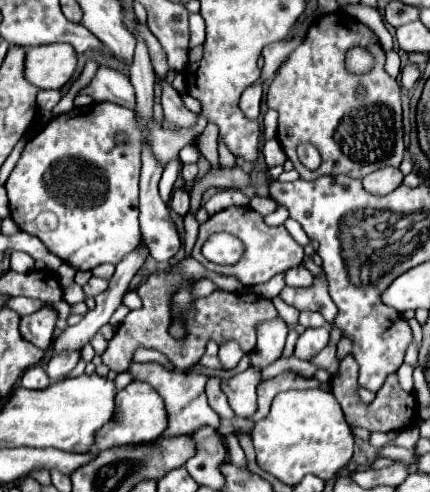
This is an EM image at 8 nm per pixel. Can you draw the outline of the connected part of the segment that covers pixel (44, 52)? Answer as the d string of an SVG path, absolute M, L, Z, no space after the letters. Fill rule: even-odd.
M68 44L36 46L26 50L24 76L40 90L60 90L76 70L76 52Z

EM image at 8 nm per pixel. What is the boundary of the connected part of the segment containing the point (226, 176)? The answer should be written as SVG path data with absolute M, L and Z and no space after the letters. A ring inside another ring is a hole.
M238 166L210 168L208 174L204 178L200 178L200 180L196 180L192 190L190 190L190 212L192 214L196 214L200 210L202 194L212 186L214 188L238 188L244 194L248 194L250 198L254 196L254 190L250 186L250 176L242 168L238 168Z

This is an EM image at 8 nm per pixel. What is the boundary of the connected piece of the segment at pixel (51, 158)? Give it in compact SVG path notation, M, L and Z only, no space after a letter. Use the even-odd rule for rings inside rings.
M94 102L86 108L74 108L68 114L54 116L28 140L16 168L6 180L10 214L20 230L38 236L52 254L76 270L92 270L104 262L118 264L140 242L136 212L138 178L140 136L136 136L132 110L112 102ZM118 134L124 134L126 142L120 142Z

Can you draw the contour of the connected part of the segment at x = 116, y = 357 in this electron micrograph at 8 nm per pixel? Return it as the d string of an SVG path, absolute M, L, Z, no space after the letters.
M162 272L162 274L150 274L136 288L136 292L142 300L142 308L128 312L128 316L124 318L124 322L116 330L114 338L110 340L106 352L102 354L102 360L110 370L124 372L128 368L128 364L132 362L132 352L136 348L158 350L168 358L168 362L176 370L188 370L192 364L196 364L202 358L206 344L212 340L212 334L214 334L214 342L218 346L234 340L234 342L240 344L240 348L246 354L250 354L256 348L256 330L254 330L256 322L271 320L278 316L272 301L260 296L260 294L254 294L254 292L248 292L248 290L244 290L244 292L214 290L210 296L196 298L194 304L188 306L188 310L184 312L186 338L176 340L170 334L170 324L172 324L172 318L174 318L172 316L172 298L184 286L192 286L192 280L184 278L178 272Z

